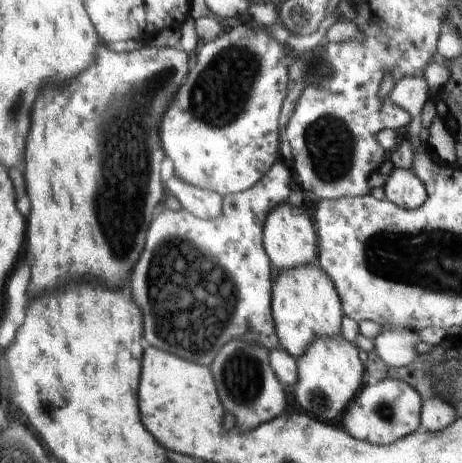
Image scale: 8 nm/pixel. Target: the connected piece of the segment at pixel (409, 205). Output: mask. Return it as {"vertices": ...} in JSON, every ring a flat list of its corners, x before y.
{"vertices":[[392,169,384,189,385,199,405,210,419,208,427,198,426,188,413,170]]}

